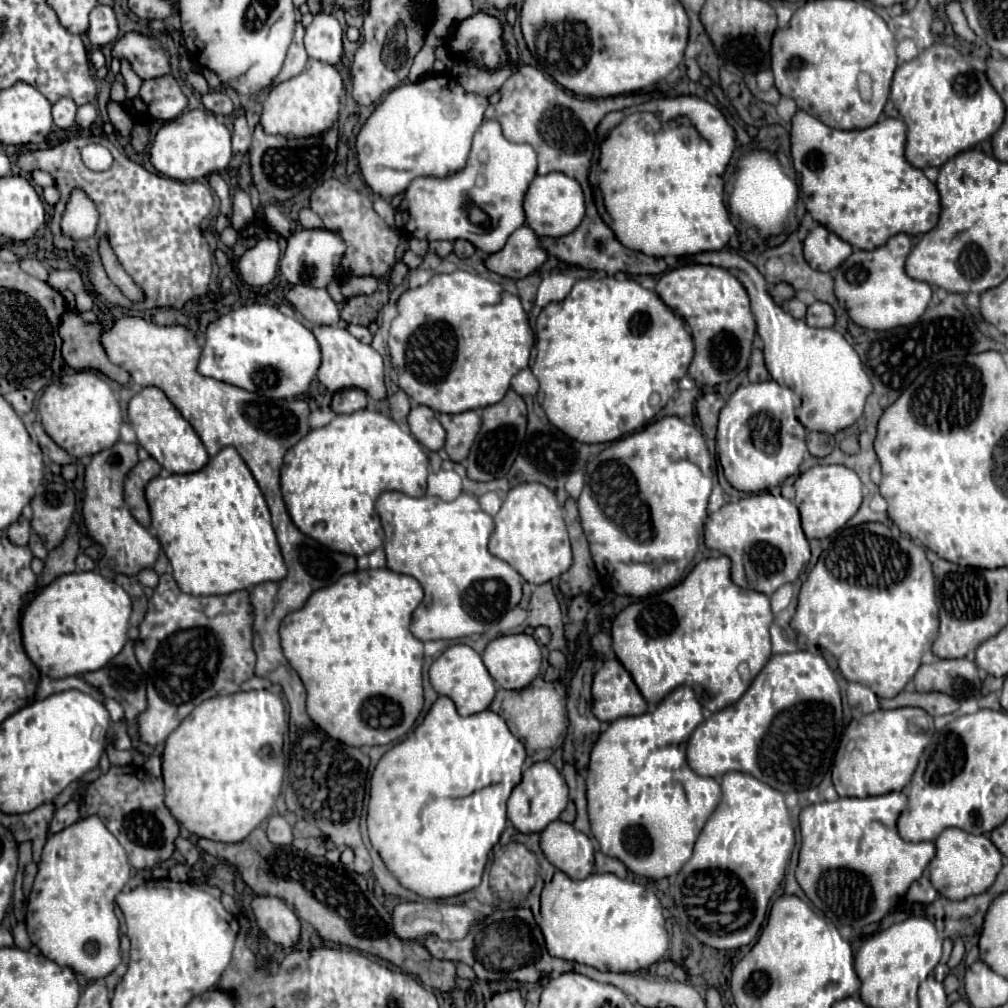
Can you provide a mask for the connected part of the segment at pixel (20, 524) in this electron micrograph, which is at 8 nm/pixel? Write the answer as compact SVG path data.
M20 517L16 523L8 527L8 539L12 539L12 543L28 545L28 537L30 537L30 521L26 517Z

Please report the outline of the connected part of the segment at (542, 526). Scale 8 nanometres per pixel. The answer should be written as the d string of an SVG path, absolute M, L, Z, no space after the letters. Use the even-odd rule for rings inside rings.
M520 483L512 487L494 515L496 529L490 537L490 553L512 565L528 583L546 583L560 577L572 565L572 549L556 495L542 483Z

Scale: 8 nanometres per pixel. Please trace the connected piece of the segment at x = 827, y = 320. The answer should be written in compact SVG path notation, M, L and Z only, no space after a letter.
M814 301L808 307L806 323L810 327L832 327L834 325L834 309L824 301Z

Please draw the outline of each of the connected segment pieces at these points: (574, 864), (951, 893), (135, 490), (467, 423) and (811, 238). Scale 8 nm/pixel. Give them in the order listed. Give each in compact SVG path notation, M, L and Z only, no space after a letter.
M552 821L540 833L540 849L570 879L586 879L594 871L594 847L590 839L570 823Z
M956 827L944 829L936 839L936 857L930 861L930 881L942 897L966 899L984 893L1002 869L1002 855L996 845L984 835L972 835Z
M148 457L146 461L140 461L136 467L132 467L132 471L128 473L126 481L124 481L124 497L126 497L126 505L132 511L132 517L142 525L142 527L150 527L150 511L148 511L148 503L144 497L144 487L148 485L148 481L156 475L160 475L162 467Z
M464 411L458 415L438 415L444 431L446 431L446 443L444 451L446 457L454 463L462 463L468 457L468 451L474 443L476 433L480 431L480 415L476 411Z
M822 225L814 227L804 241L804 257L808 265L824 273L840 267L848 255L852 255L852 247Z

